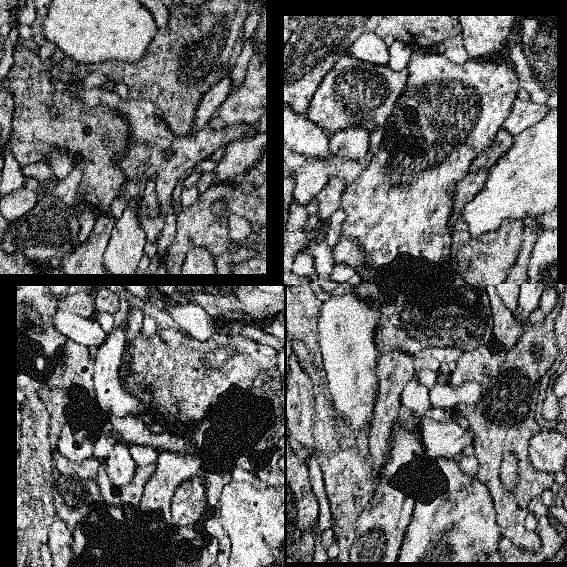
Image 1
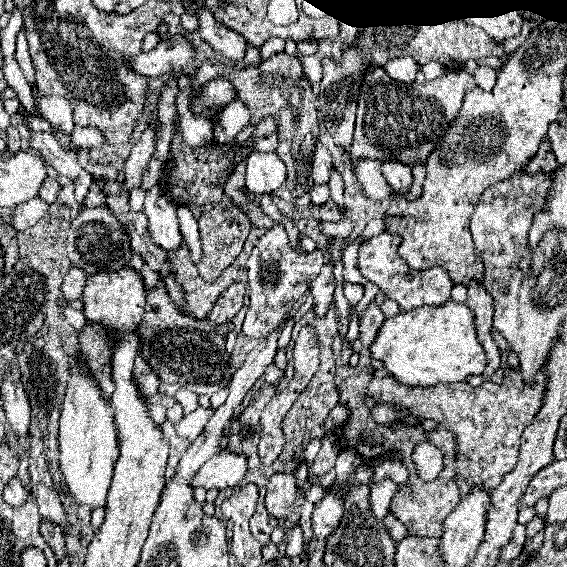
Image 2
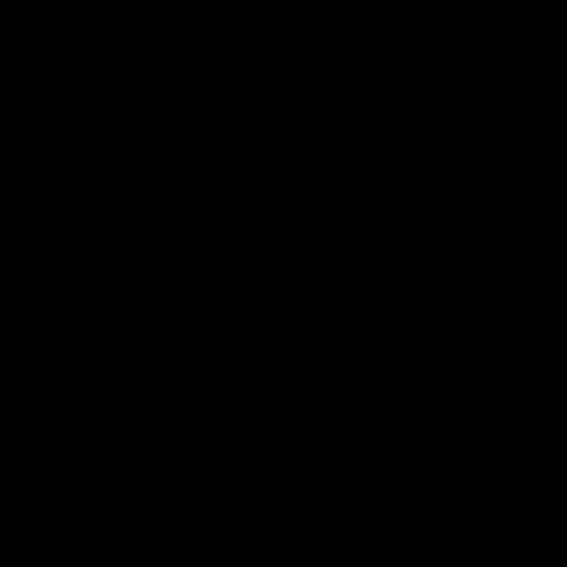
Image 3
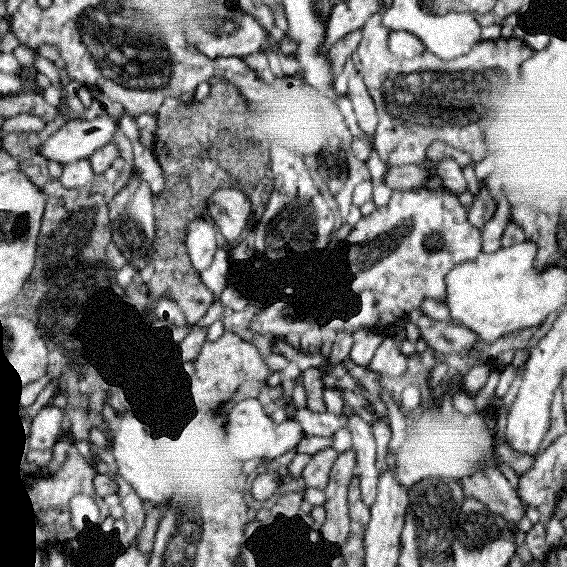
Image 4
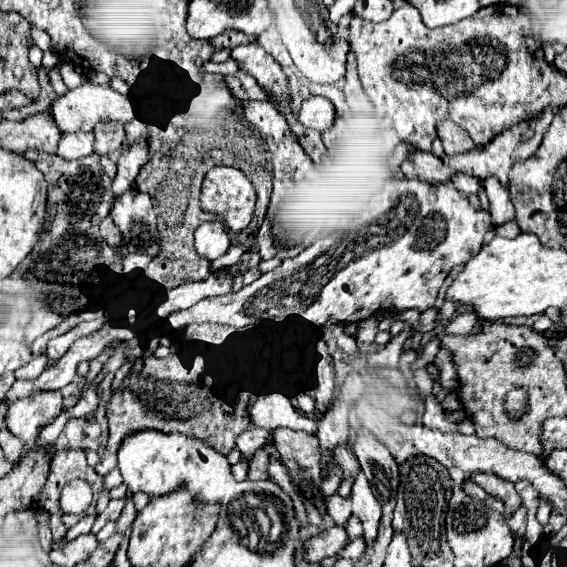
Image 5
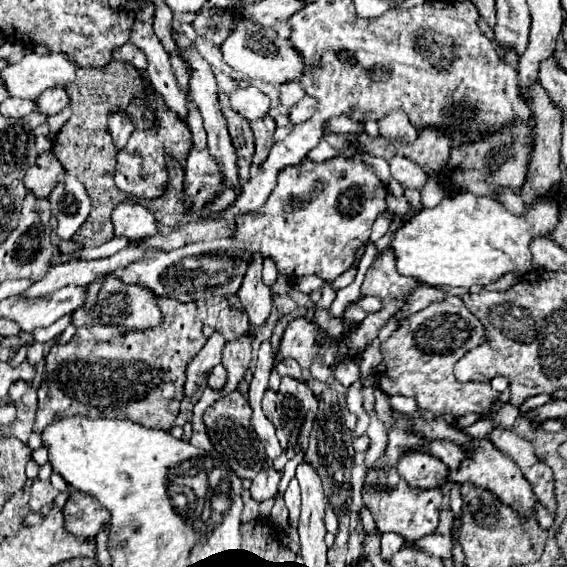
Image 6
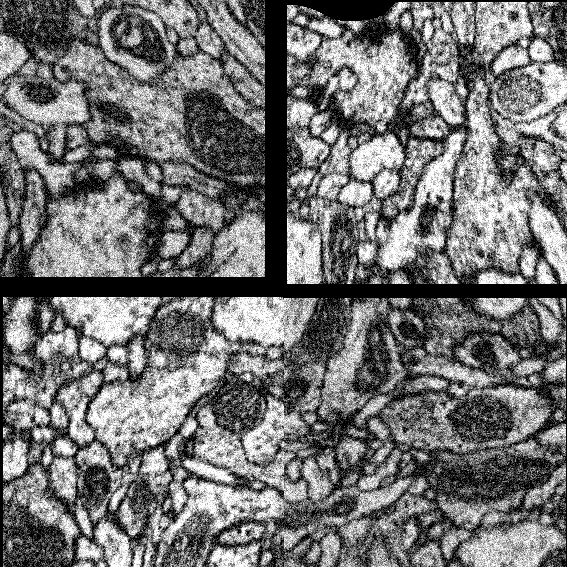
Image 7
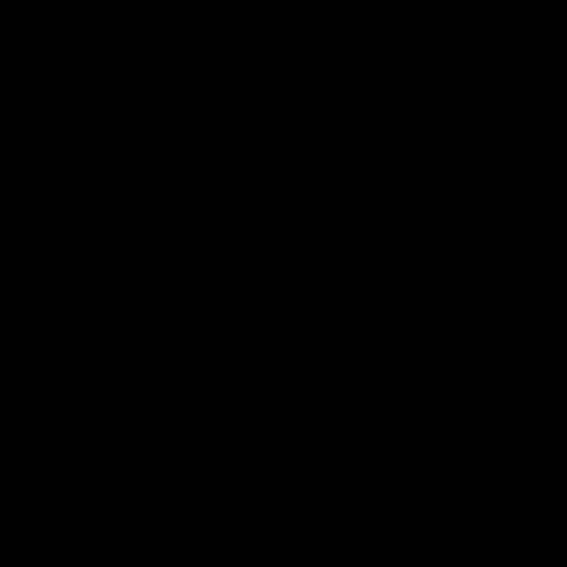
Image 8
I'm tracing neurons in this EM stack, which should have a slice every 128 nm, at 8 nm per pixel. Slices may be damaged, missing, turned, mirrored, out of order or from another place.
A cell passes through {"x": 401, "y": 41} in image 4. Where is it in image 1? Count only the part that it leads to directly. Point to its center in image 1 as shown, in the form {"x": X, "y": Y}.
{"x": 371, "y": 49}

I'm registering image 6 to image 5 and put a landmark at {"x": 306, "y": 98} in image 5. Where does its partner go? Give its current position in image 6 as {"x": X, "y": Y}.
{"x": 223, "y": 86}

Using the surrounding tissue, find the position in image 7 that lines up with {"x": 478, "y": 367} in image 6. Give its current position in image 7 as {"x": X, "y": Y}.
{"x": 264, "y": 434}

